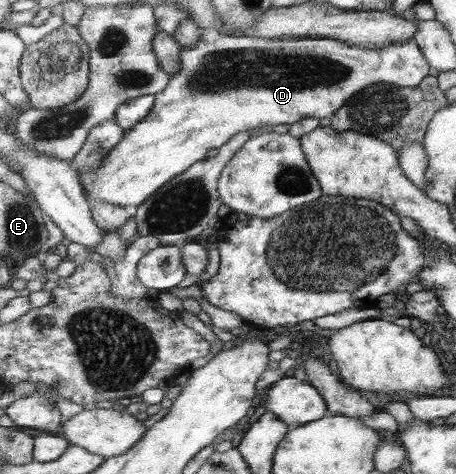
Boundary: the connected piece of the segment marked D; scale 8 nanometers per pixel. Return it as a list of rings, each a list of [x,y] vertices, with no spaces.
[[[203,29],[202,37],[196,45],[183,48],[181,51],[182,71],[171,77],[169,87],[164,91],[157,93],[156,101],[152,111],[137,126],[131,130],[126,130],[122,141],[108,155],[103,157],[103,162],[91,172],[81,174],[81,184],[84,186],[91,203],[103,201],[104,203],[113,203],[120,207],[137,210],[153,193],[156,193],[162,186],[167,184],[172,178],[183,174],[189,170],[194,163],[200,160],[206,160],[210,149],[220,149],[225,143],[229,142],[235,135],[250,130],[255,130],[269,125],[282,125],[287,123],[292,125],[301,119],[315,117],[324,119],[324,117],[333,117],[333,115],[349,101],[358,91],[362,91],[375,83],[394,84],[402,87],[418,87],[422,82],[429,78],[430,65],[421,47],[412,41],[394,44],[382,49],[364,49],[362,47],[350,47],[337,39],[318,39],[317,37],[248,37],[231,36],[218,32],[216,29]]]

